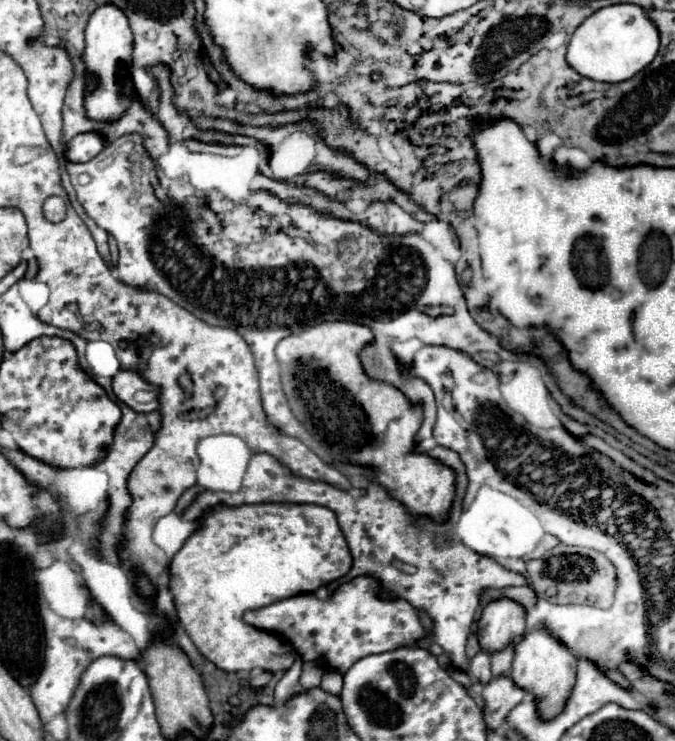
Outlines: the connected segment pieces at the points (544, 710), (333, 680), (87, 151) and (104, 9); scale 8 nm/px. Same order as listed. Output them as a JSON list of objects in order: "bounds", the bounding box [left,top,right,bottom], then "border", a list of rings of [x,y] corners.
[{"bounds":[511,631,577,721],"border":[[[531,631],[525,637],[521,637],[519,643],[515,643],[511,679],[517,687],[535,695],[541,721],[551,721],[553,717],[557,717],[557,713],[561,713],[565,701],[573,691],[575,671],[577,671],[577,659],[549,631]]]},{"bounds":[321,671,343,695],"border":[[[327,671],[323,675],[323,681],[321,681],[321,689],[325,689],[327,693],[333,693],[333,695],[339,695],[341,693],[341,685],[343,685],[343,677],[341,673],[337,671]]]},{"bounds":[65,133,103,163],"border":[[[81,133],[65,145],[65,159],[71,163],[85,163],[103,149],[103,139],[97,133]]]},{"bounds":[83,5,135,123],"border":[[[101,5],[89,17],[85,29],[85,51],[83,51],[85,81],[97,83],[95,89],[85,87],[83,93],[83,107],[87,119],[113,123],[125,113],[125,109],[129,109],[135,97],[135,87],[131,79],[131,53],[133,53],[133,33],[129,29],[125,13],[115,5]]]}]

